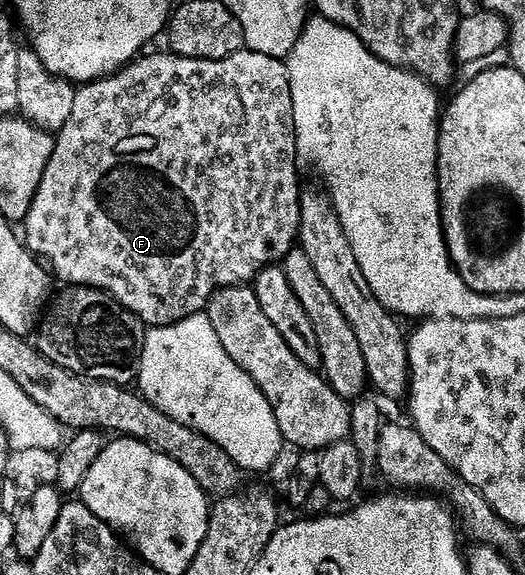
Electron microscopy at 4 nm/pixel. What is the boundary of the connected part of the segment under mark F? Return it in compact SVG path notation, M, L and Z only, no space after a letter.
M242 49L225 59L188 59L182 55L164 54L138 57L114 75L77 87L71 121L56 132L57 144L51 153L51 161L23 224L25 246L48 264L52 274L58 280L62 279L62 284L106 291L149 327L166 327L202 314L220 288L252 284L262 269L280 264L294 250L301 230L303 184L297 180L299 160L289 84L290 68L284 67L281 59L264 55L260 50Z

